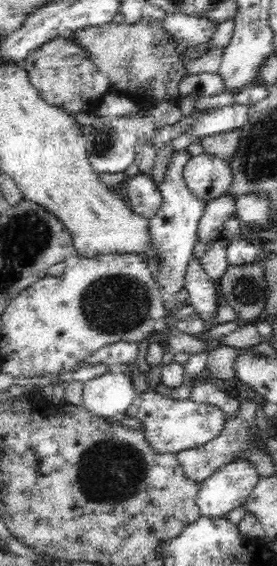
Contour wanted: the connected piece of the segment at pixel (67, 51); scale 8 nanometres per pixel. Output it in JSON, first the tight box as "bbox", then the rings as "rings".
{"bbox":[22,33,112,115],"rings":[[[65,33],[55,36],[24,59],[22,66],[27,70],[28,78],[40,96],[54,107],[68,115],[89,114],[98,109],[104,95],[112,91],[109,78],[97,69],[89,59],[89,52],[69,40]]]}

